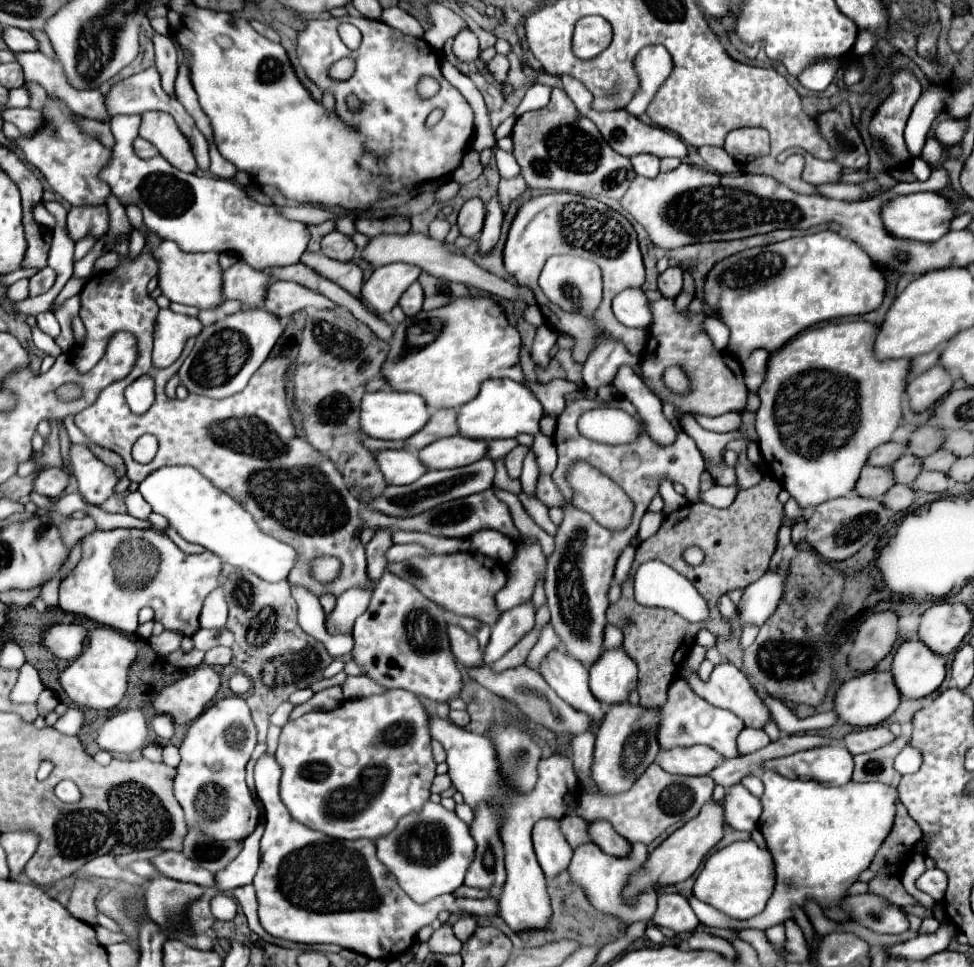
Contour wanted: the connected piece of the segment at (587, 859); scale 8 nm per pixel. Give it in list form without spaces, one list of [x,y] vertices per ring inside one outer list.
[[[582,843],[582,845],[578,845],[574,849],[574,857],[572,857],[570,865],[568,865],[568,875],[570,875],[570,881],[584,891],[588,903],[594,909],[610,913],[610,915],[618,917],[624,923],[634,923],[634,921],[642,921],[642,919],[650,921],[652,913],[656,911],[656,893],[652,893],[652,891],[640,893],[638,895],[638,903],[634,907],[622,905],[622,901],[620,901],[620,891],[624,887],[624,881],[626,881],[628,873],[634,871],[636,867],[640,867],[646,861],[646,855],[648,855],[648,849],[646,849],[644,843],[632,843],[630,845],[630,853],[626,857],[606,855],[594,843]]]

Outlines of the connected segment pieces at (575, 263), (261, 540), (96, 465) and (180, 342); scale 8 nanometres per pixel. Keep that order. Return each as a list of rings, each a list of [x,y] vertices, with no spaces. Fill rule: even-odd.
[[[576,255],[550,257],[540,273],[540,289],[560,309],[564,309],[568,313],[580,313],[580,315],[586,315],[588,319],[592,319],[602,301],[600,267],[596,267],[596,263],[592,263],[590,259],[576,257]]]
[[[162,467],[148,475],[140,489],[142,497],[150,503],[154,513],[164,515],[170,525],[190,543],[198,543],[214,555],[220,555],[222,563],[230,563],[238,569],[248,569],[264,581],[276,583],[296,567],[300,555],[286,543],[262,533],[252,515],[240,507],[230,495],[216,491],[204,475],[192,467]]]
[[[70,443],[70,463],[80,485],[80,495],[90,505],[102,505],[114,491],[118,477],[110,467],[92,455],[86,445]]]
[[[160,309],[154,329],[154,365],[170,367],[180,357],[186,339],[196,337],[200,331],[202,323],[196,317],[180,315],[170,309]]]

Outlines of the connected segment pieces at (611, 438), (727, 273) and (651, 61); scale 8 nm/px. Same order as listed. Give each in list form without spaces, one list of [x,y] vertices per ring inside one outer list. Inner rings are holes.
[[[610,407],[586,411],[578,421],[578,431],[584,437],[608,445],[632,441],[638,435],[638,429],[640,429],[638,421],[616,421],[616,411],[610,411]]]
[[[820,231],[720,261],[708,273],[704,301],[718,307],[730,327],[728,353],[744,361],[756,347],[774,353],[814,323],[876,311],[884,295],[886,279],[866,251],[834,231]]]
[[[644,47],[644,51],[636,55],[636,71],[640,77],[640,91],[628,103],[626,111],[640,117],[646,113],[650,101],[658,93],[658,87],[672,75],[674,61],[664,47]]]

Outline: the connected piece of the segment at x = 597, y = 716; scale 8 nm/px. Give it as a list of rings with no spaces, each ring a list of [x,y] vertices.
[[[550,651],[540,665],[540,673],[546,683],[576,711],[586,713],[592,719],[592,731],[596,733],[604,719],[604,705],[588,689],[588,669],[574,657]]]

